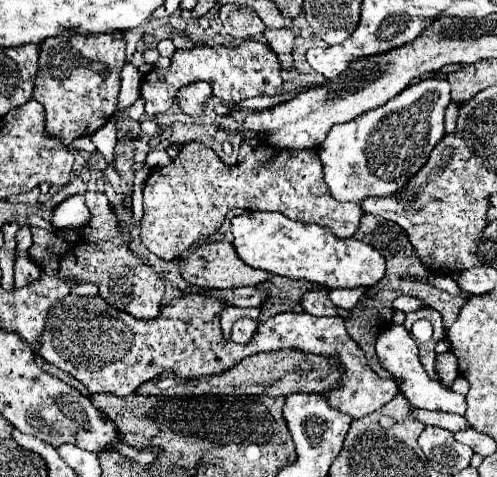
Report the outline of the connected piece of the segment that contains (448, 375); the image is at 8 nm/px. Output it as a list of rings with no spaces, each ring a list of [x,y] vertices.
[[[444,352],[436,356],[436,370],[440,374],[440,380],[444,386],[450,386],[454,382],[454,378],[458,376],[458,364],[456,364],[456,356],[452,352]]]

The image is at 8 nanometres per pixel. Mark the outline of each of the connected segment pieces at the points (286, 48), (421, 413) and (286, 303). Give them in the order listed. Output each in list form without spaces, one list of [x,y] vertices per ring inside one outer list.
[[[266,28],[264,32],[270,48],[278,54],[282,68],[290,70],[292,68],[292,48],[296,42],[296,34],[290,28]]]
[[[414,410],[414,416],[428,424],[428,426],[440,426],[446,428],[450,432],[458,432],[458,430],[468,430],[470,424],[466,424],[464,416],[458,414],[446,414],[446,412],[428,412],[428,410]]]
[[[284,276],[268,278],[262,286],[258,286],[266,292],[266,300],[260,306],[258,322],[266,322],[268,318],[272,318],[280,312],[288,312],[288,308],[294,312],[300,312],[302,310],[300,298],[306,290],[310,290],[310,286],[314,286],[314,284],[310,284],[306,280],[290,280]]]

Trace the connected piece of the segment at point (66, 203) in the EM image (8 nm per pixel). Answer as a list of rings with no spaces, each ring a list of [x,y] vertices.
[[[82,194],[68,196],[66,200],[62,200],[50,210],[50,222],[54,228],[70,228],[70,226],[76,228],[76,226],[86,224],[88,218],[90,218],[90,212],[84,204]]]

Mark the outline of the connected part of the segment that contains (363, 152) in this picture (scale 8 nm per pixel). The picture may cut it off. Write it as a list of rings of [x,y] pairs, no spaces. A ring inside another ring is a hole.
[[[422,80],[408,86],[394,100],[356,116],[346,124],[334,126],[318,148],[318,156],[324,164],[324,180],[332,198],[338,202],[356,202],[360,206],[368,196],[390,196],[398,192],[426,164],[432,148],[444,138],[444,116],[446,106],[451,103],[450,92],[450,84],[446,80]]]

